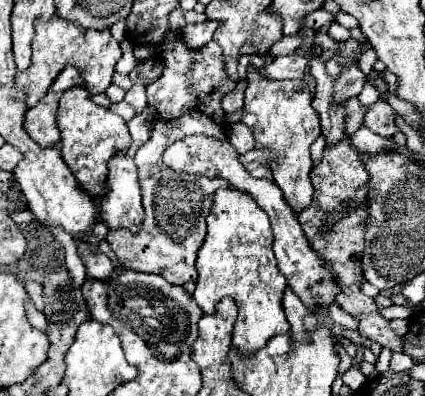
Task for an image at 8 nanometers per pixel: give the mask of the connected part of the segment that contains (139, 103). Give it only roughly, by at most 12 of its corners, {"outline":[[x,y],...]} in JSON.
{"outline":[[133,86],[125,102],[141,114],[147,106],[145,86]]}

